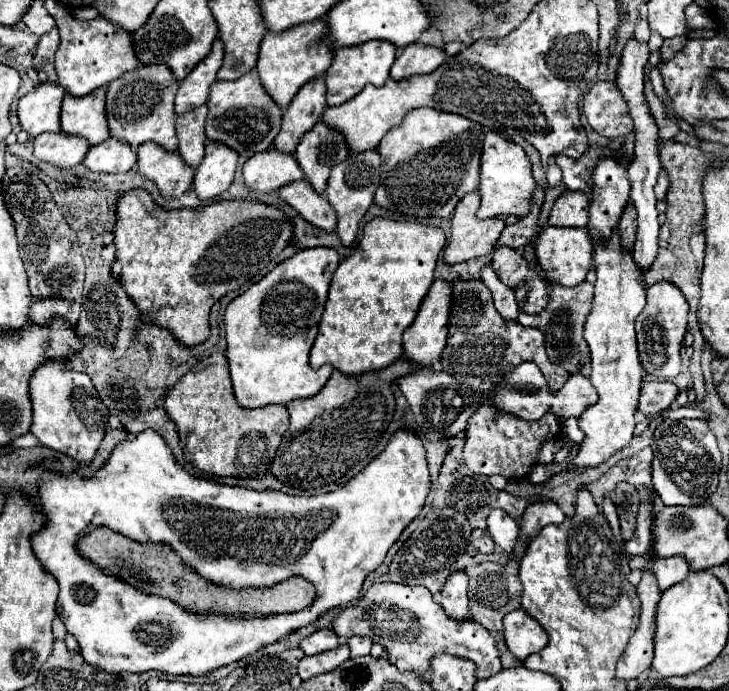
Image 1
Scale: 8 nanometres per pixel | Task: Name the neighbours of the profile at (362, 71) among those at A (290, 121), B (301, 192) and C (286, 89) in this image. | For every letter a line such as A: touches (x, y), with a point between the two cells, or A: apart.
A: touches (325, 90)
B: apart
C: touches (331, 62)

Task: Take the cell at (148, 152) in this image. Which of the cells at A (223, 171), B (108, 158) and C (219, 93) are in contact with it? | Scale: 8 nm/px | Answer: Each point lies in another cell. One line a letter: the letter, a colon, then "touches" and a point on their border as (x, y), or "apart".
A: touches (193, 178)
B: touches (137, 157)
C: apart

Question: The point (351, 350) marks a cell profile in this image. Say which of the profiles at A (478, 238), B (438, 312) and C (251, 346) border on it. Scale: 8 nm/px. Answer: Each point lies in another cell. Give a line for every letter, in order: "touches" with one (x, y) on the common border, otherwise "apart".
A: touches (443, 249)
B: touches (414, 318)
C: touches (319, 323)

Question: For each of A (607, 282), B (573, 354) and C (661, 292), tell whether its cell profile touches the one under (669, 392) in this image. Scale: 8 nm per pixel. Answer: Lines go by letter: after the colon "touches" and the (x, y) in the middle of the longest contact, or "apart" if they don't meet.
A: touches (639, 395)
B: apart
C: touches (662, 379)

